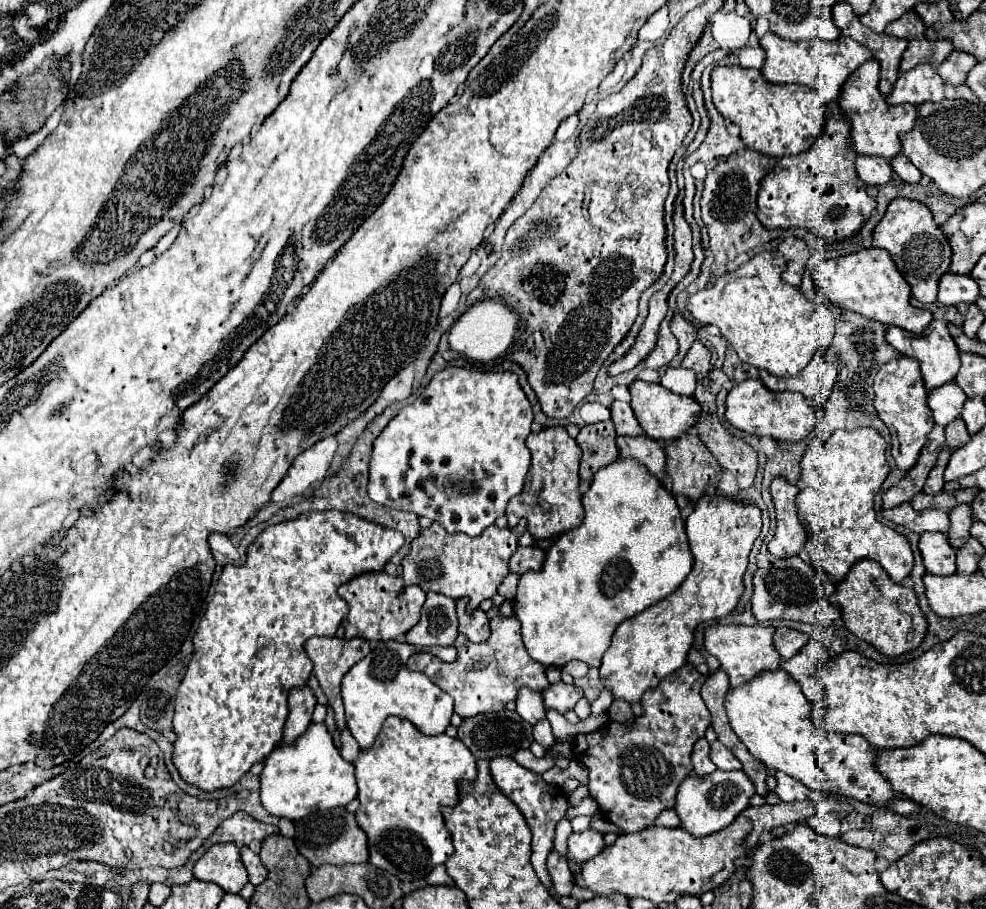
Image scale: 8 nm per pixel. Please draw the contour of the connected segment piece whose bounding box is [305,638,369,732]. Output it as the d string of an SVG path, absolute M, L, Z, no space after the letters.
M311 638L305 642L305 652L313 662L313 672L325 692L325 696L329 698L329 706L335 710L335 722L339 732L343 732L345 726L345 710L343 710L343 698L341 698L341 680L343 676L351 670L351 666L355 666L359 660L365 658L365 654L369 652L369 642L363 638L353 638L353 640L341 640L341 638Z

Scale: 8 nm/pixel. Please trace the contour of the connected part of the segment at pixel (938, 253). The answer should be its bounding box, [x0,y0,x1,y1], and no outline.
[873,198,951,304]

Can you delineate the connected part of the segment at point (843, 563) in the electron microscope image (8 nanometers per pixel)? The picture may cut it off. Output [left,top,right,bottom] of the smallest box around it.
[797,428,913,582]

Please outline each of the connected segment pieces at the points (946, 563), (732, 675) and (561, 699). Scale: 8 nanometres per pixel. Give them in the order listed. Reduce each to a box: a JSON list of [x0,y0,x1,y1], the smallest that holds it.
[[919,532,955,576],[705,624,781,688],[543,682,583,714]]

